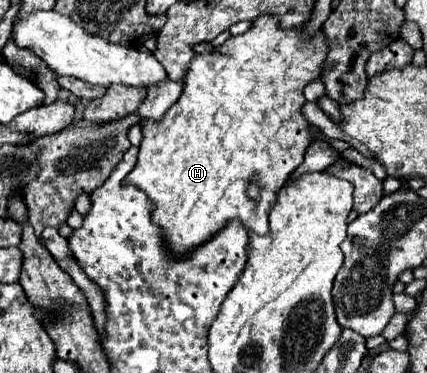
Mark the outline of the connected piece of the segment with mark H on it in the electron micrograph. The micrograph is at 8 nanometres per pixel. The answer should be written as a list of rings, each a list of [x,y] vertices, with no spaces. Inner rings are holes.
[[[262,16],[258,20],[254,20],[252,28],[240,36],[234,36],[232,40],[228,40],[224,46],[216,48],[214,54],[196,54],[194,60],[190,62],[190,68],[186,72],[186,80],[184,80],[184,92],[182,96],[178,98],[178,102],[166,110],[166,114],[162,116],[162,120],[158,122],[142,122],[142,142],[140,142],[140,154],[138,154],[138,162],[134,166],[134,170],[124,178],[124,184],[126,186],[138,186],[148,198],[150,202],[154,204],[154,210],[152,210],[152,220],[156,222],[156,226],[160,226],[162,230],[162,238],[164,238],[164,248],[168,252],[168,256],[172,256],[174,260],[180,260],[180,258],[188,258],[196,248],[200,248],[202,244],[206,244],[208,240],[212,240],[230,220],[240,220],[242,226],[254,234],[268,234],[270,232],[270,224],[268,224],[268,214],[270,214],[270,208],[276,200],[276,194],[278,190],[286,184],[288,176],[302,164],[304,160],[304,154],[306,154],[306,148],[312,144],[312,136],[308,132],[308,122],[306,118],[302,116],[302,106],[306,102],[302,90],[308,82],[320,78],[322,74],[322,68],[324,68],[324,60],[326,60],[326,38],[322,32],[318,32],[312,40],[304,40],[302,34],[300,34],[300,28],[292,28],[292,30],[280,30],[278,28],[278,18],[274,16]],[[250,184],[256,184],[260,186],[260,200],[252,200],[248,196],[248,186]]]

